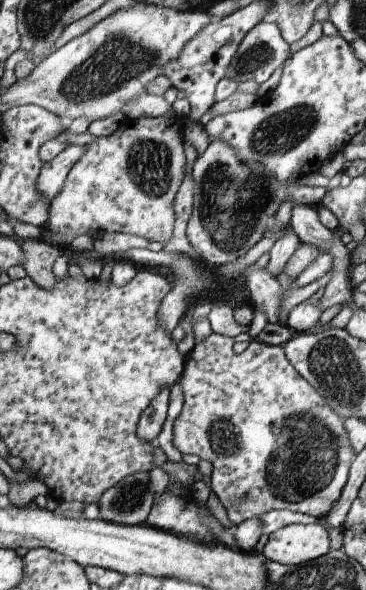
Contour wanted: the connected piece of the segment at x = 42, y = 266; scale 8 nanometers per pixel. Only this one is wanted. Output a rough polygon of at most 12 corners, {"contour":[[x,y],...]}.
{"contour":[[44,239],[18,240],[30,279],[52,291],[52,265],[61,246]]}

